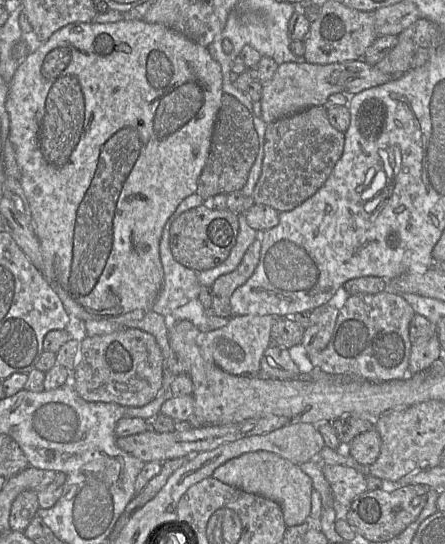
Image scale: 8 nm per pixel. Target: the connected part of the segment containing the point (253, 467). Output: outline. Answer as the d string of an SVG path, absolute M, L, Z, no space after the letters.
M265 450L246 452L217 467L212 477L245 492L276 501L282 508L285 524L295 526L309 519L313 483L299 465Z

